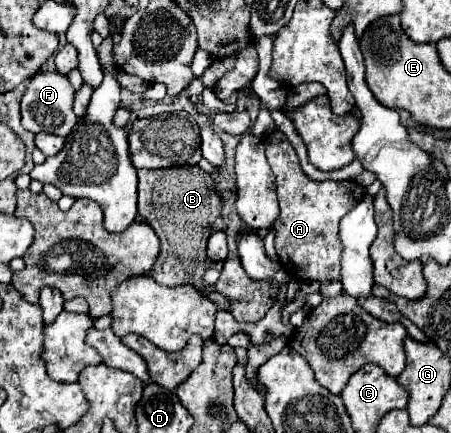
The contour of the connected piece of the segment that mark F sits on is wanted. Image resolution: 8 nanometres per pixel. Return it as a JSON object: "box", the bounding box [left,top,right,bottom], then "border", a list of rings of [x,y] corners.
{"box":[21,72,77,136],"border":[[[59,72],[35,74],[29,80],[25,94],[21,98],[21,124],[23,124],[23,128],[33,134],[47,132],[47,134],[57,134],[57,136],[69,136],[75,122],[77,122],[77,116],[73,114],[73,96],[75,96],[75,90],[63,74],[59,74]]]}

